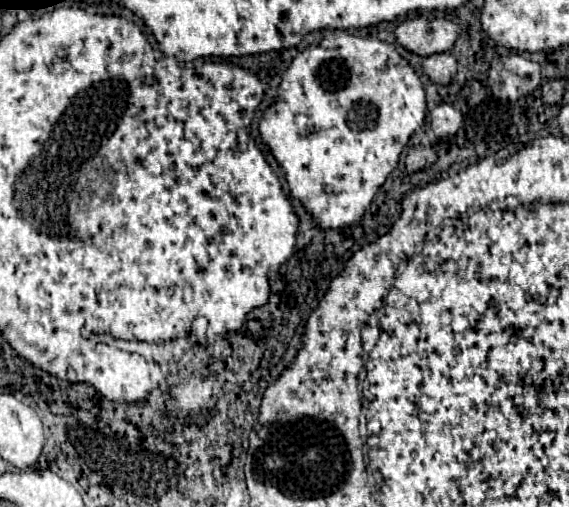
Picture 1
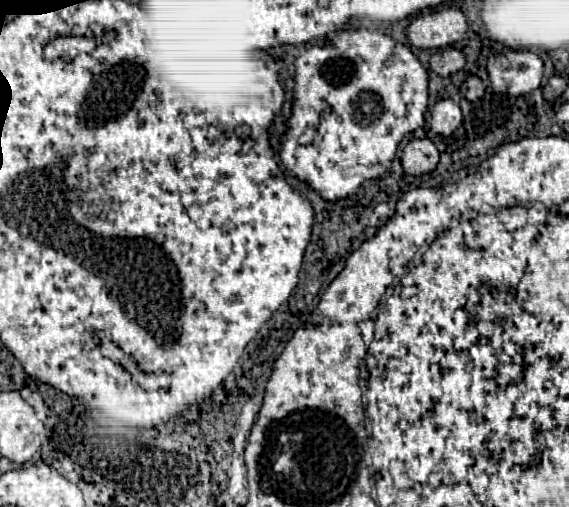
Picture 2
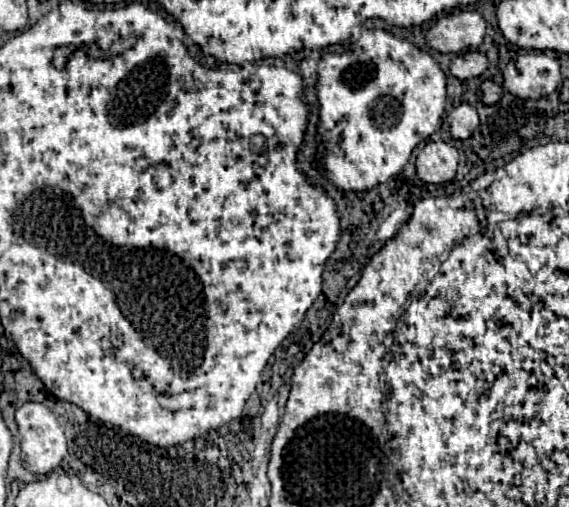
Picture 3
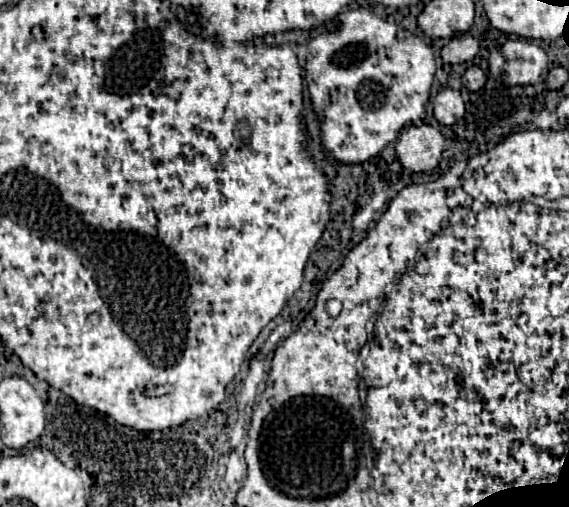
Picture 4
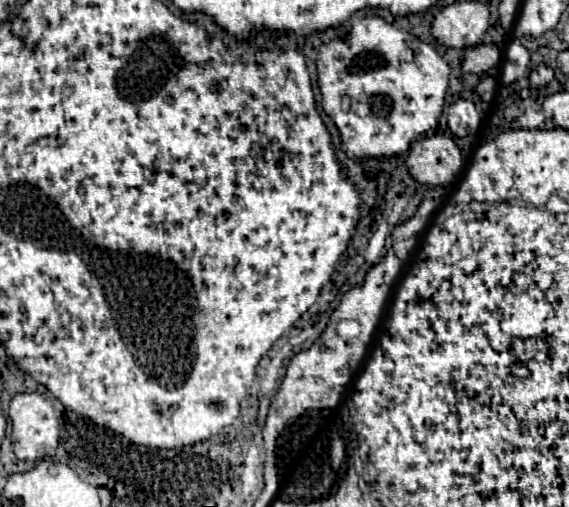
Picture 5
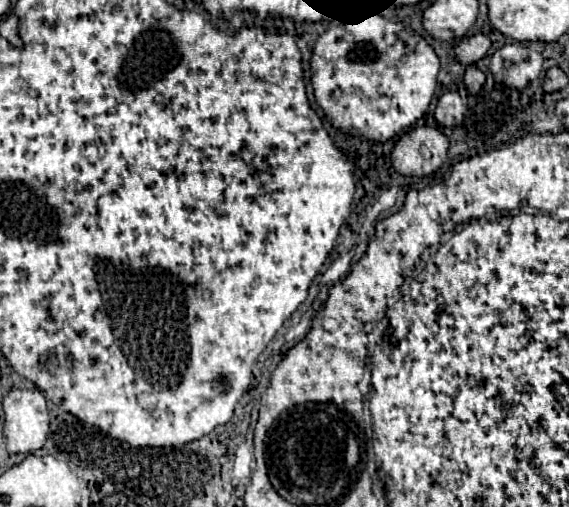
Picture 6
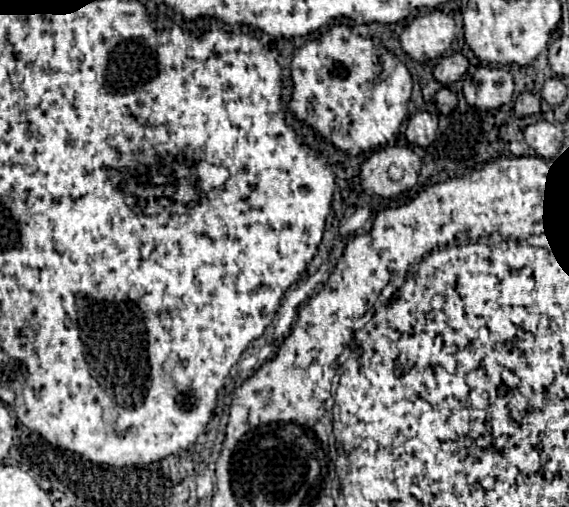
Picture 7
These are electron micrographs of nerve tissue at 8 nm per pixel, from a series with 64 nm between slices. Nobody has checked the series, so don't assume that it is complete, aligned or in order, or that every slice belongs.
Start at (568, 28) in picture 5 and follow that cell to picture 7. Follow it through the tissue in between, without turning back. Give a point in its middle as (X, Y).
(567, 57)

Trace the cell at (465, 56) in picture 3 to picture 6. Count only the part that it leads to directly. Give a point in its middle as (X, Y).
(472, 48)

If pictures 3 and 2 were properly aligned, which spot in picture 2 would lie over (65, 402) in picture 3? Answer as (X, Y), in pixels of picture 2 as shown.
(45, 390)

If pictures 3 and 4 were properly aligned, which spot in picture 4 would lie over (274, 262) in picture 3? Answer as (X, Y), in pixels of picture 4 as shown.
(255, 244)

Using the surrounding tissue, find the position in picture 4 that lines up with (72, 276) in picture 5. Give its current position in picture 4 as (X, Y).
(64, 262)

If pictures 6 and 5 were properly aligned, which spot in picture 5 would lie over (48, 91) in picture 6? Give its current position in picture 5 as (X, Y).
(52, 93)

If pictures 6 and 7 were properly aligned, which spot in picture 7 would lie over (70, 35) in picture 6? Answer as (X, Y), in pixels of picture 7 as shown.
(43, 48)

